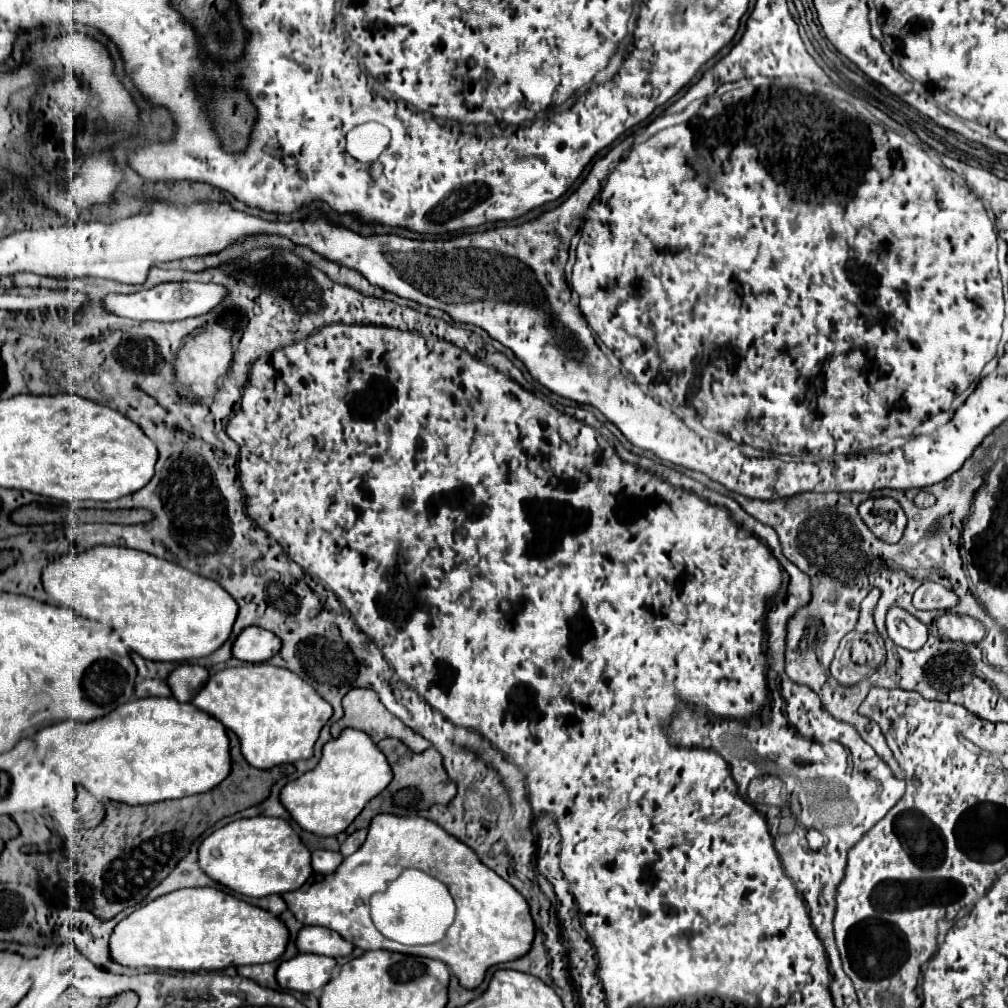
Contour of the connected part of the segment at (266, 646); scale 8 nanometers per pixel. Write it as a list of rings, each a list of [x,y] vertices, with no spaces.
[[[244,628],[232,646],[232,656],[242,662],[266,662],[280,650],[280,638],[264,628]]]

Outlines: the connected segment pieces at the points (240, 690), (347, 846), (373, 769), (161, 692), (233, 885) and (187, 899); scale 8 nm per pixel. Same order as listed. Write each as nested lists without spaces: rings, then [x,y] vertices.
[[[246,664],[212,674],[204,688],[190,700],[196,708],[220,720],[240,740],[246,762],[254,768],[274,768],[296,760],[312,758],[314,742],[322,726],[332,716],[332,706],[324,702],[302,678],[272,664]]]
[[[356,830],[356,832],[352,832],[352,834],[340,844],[340,854],[344,854],[344,856],[354,854],[354,852],[362,846],[364,840],[366,840],[366,830]]]
[[[346,728],[322,748],[322,758],[314,770],[288,782],[280,792],[280,802],[296,824],[318,836],[336,836],[362,812],[364,804],[380,794],[392,780],[392,770],[378,746],[360,730]]]
[[[140,680],[134,688],[136,698],[150,698],[150,696],[170,696],[170,688],[164,680]]]
[[[266,816],[234,820],[214,830],[198,846],[198,866],[208,878],[226,890],[248,898],[264,898],[270,894],[298,890],[312,874],[310,850],[300,842],[290,824],[286,820]]]
[[[188,888],[160,896],[126,916],[110,934],[110,958],[126,968],[224,970],[228,966],[274,962],[286,948],[288,930],[270,912],[216,888]]]

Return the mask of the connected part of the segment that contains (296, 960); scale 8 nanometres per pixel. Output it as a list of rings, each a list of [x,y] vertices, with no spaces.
[[[298,954],[278,966],[276,982],[282,990],[314,992],[330,980],[334,966],[334,958],[318,954]]]

